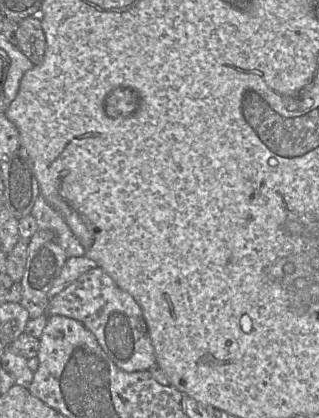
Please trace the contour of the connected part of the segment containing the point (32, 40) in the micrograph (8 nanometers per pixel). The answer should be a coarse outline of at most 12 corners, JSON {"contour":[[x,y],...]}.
{"contour":[[39,16],[19,22],[17,47],[34,65],[46,37]]}

